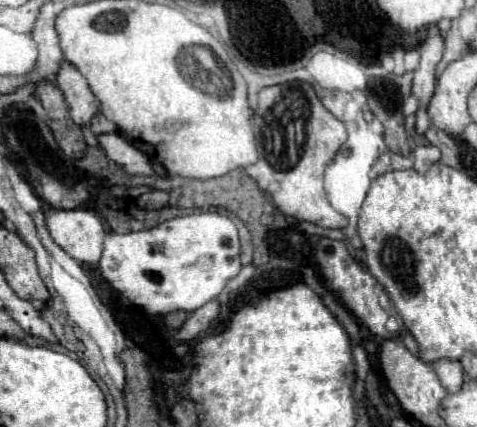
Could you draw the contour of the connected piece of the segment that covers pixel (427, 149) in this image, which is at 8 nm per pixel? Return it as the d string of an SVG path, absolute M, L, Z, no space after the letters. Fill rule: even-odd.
M420 146L414 148L414 170L418 174L424 174L434 162L440 160L440 150L436 146Z

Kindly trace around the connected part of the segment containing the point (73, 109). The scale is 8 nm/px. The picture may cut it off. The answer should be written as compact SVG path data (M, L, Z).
M68 62L60 64L60 70L56 74L56 86L62 90L70 118L78 126L86 126L94 112L98 112L98 102L94 100L94 94L90 92L84 76Z

